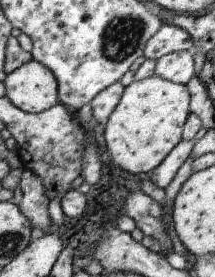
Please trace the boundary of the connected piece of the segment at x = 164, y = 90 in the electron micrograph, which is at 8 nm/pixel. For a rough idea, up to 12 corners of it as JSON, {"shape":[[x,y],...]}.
{"shape":[[187,85],[126,86],[104,125],[113,162],[151,174],[182,141]]}

